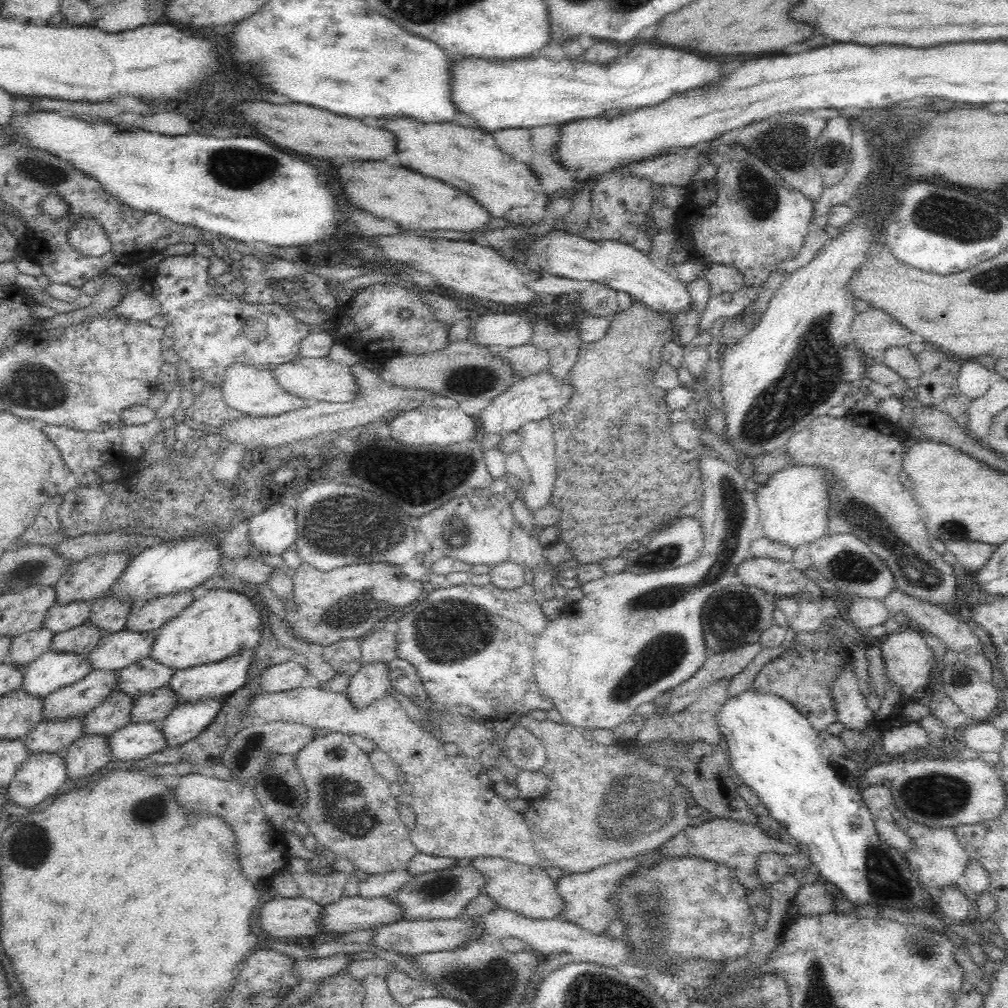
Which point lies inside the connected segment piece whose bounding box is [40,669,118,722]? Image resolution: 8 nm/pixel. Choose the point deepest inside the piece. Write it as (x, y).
(76, 700)

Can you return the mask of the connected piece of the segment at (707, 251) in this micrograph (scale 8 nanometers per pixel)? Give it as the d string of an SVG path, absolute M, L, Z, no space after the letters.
M725 135L719 140L705 144L704 159L716 167L712 178L715 198L711 204L700 204L700 206L698 204L698 216L706 218L708 224L698 224L696 234L692 238L696 238L698 254L704 262L736 268L743 274L746 286L761 287L779 262L791 259L800 252L804 238L813 230L811 222L813 204L800 191L786 184L786 181L764 160L746 151L746 148L735 144L734 141L730 141L729 137Z

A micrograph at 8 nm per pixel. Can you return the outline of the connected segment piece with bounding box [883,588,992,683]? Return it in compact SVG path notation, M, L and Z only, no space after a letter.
M892 589L890 594L884 598L884 606L889 610L889 612L894 615L898 612L903 612L906 616L914 618L918 624L922 624L928 632L932 630L932 636L940 639L948 651L954 651L959 657L959 661L968 668L973 668L979 672L979 675L982 677L982 680L986 682L991 682L992 680L992 664L988 662L988 658L984 656L982 652L982 646L978 642L978 636L970 630L970 626L966 622L962 622L960 618L956 618L956 612L946 611L939 608L937 605L928 602L927 600L920 600L919 598L914 598L901 590Z

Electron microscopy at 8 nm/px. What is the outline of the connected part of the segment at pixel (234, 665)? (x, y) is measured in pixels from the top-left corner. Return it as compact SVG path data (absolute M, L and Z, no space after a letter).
M254 649L229 656L217 663L201 664L181 671L174 671L166 685L170 687L170 691L174 692L174 698L178 701L176 706L182 703L193 703L204 699L228 696L238 688L242 688L245 685L252 656L254 656Z

